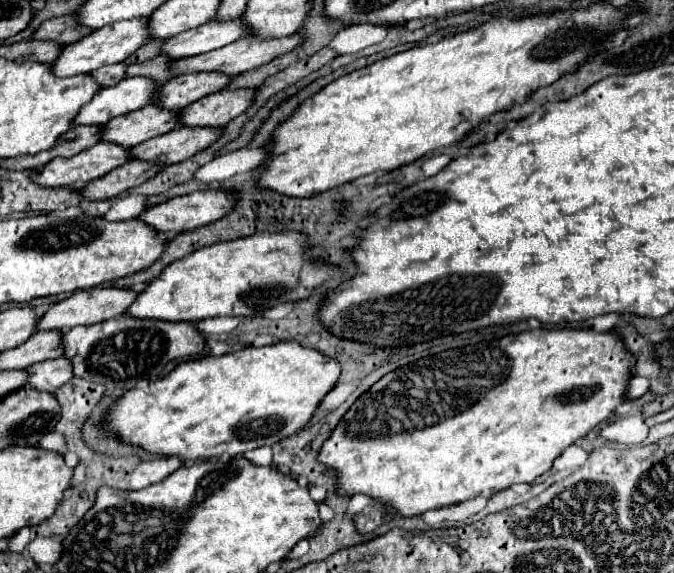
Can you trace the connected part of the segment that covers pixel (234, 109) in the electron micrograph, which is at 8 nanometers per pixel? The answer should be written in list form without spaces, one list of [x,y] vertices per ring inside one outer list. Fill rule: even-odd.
[[[221,90],[179,110],[179,124],[189,128],[221,128],[247,110],[255,90]]]

